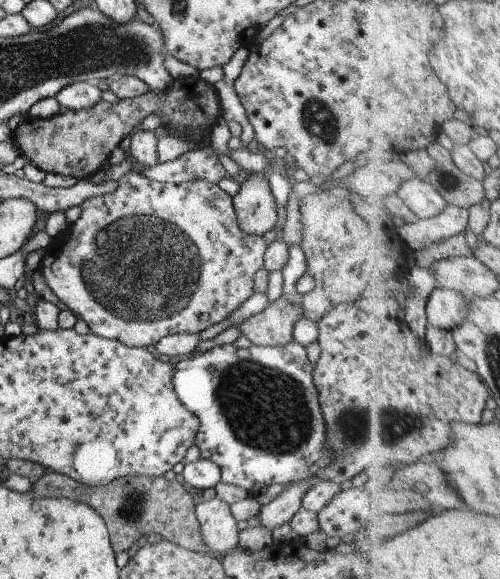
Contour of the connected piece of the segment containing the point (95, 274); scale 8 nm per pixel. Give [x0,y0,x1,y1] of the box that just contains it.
[37,169,270,350]

